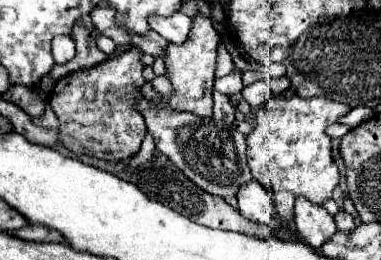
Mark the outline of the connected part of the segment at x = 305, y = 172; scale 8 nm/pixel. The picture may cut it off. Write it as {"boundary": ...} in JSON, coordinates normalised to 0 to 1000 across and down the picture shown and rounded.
{"boundary":[[[730,369],[698,392],[672,438],[677,477],[651,538],[651,638],[667,692],[677,692],[714,746],[724,815],[745,854],[766,854],[772,777],[782,754],[824,785],[850,785],[871,762],[871,731],[887,715],[887,646],[871,615],[871,554],[856,523],[856,485],[913,438],[913,408],[856,377],[798,385],[772,369],[761,385]]]}

